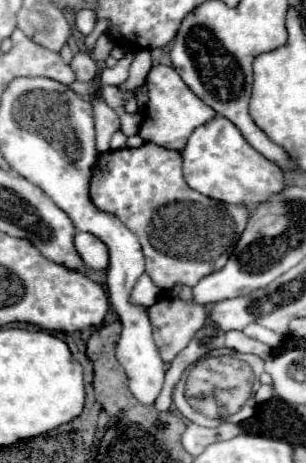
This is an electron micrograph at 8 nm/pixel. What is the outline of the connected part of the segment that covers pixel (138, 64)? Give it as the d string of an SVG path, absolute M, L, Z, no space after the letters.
M139 50L135 54L135 60L133 60L131 68L129 68L129 78L119 88L121 90L137 90L137 88L141 88L149 68L151 68L151 56L149 56L149 52L147 50Z

